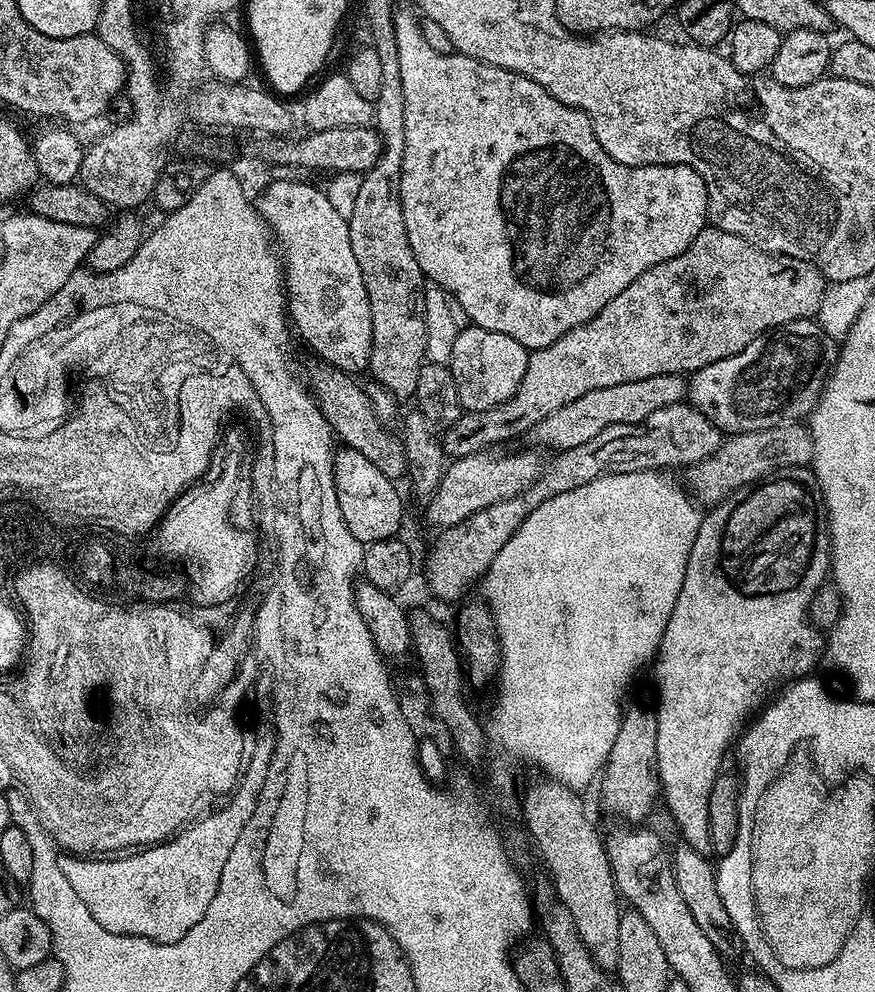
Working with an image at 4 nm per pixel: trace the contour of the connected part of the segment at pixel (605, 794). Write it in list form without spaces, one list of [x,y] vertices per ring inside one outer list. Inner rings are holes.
[[[625,707],[618,726],[618,738],[614,738],[614,746],[610,746],[610,754],[604,763],[598,785],[605,810],[612,816],[621,816],[629,825],[639,825],[643,821],[640,819],[652,810],[652,795],[658,792],[657,746],[658,722],[655,711],[651,707]]]

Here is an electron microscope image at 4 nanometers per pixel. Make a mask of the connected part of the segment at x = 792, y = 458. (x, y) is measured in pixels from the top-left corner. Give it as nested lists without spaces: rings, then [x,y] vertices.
[[[785,422],[762,430],[729,435],[720,443],[718,450],[710,454],[710,458],[693,464],[687,469],[686,488],[701,505],[715,506],[734,490],[747,484],[755,484],[756,481],[771,476],[773,472],[779,472],[785,468],[803,468],[811,463],[811,432],[803,423]]]

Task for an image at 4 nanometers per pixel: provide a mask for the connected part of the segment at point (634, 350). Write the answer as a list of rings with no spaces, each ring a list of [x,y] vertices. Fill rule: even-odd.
[[[706,226],[698,234],[698,238],[694,238],[694,242],[687,250],[666,262],[658,262],[650,270],[638,274],[638,278],[634,278],[634,282],[630,282],[630,286],[626,286],[626,290],[622,290],[622,294],[618,294],[618,298],[610,298],[610,302],[606,302],[606,306],[602,306],[602,310],[598,310],[598,314],[594,314],[594,318],[590,318],[586,322],[582,322],[582,326],[574,326],[574,330],[562,334],[562,338],[558,338],[558,342],[550,342],[550,346],[535,349],[529,355],[526,374],[522,374],[522,382],[516,393],[498,406],[490,406],[490,410],[461,414],[458,422],[454,422],[450,427],[443,429],[442,447],[445,453],[452,458],[483,452],[496,446],[492,444],[504,444],[507,440],[522,435],[523,432],[524,435],[531,433],[533,426],[542,422],[542,418],[546,418],[546,414],[550,414],[554,410],[562,410],[562,406],[566,406],[566,402],[574,402],[574,398],[582,398],[582,394],[590,394],[590,390],[602,390],[602,386],[618,386],[622,382],[642,382],[642,378],[654,378],[658,374],[674,374],[675,376],[691,374],[710,362],[730,358],[730,354],[738,354],[738,350],[742,350],[754,338],[758,338],[772,328],[783,328],[786,324],[804,322],[815,317],[818,306],[822,302],[825,287],[824,276],[810,262],[793,256],[763,252],[761,248],[754,247],[750,242],[746,242],[746,238],[742,238],[738,234],[730,234],[726,230],[715,226]]]

